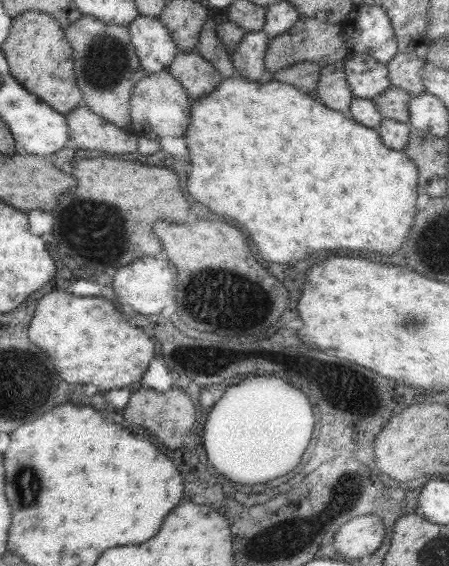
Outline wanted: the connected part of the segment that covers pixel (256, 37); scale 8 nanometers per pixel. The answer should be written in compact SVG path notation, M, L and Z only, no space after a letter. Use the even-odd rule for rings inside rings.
M261 30L246 32L231 53L236 75L248 81L258 81L265 71L263 60L268 43L269 38Z

